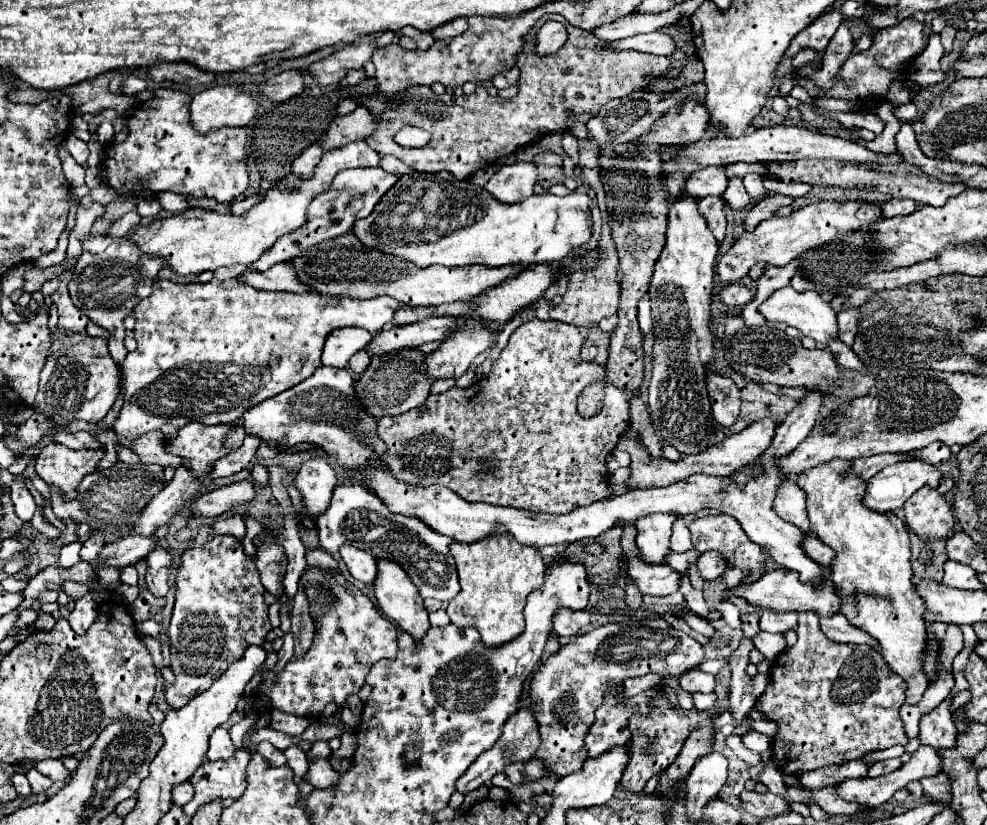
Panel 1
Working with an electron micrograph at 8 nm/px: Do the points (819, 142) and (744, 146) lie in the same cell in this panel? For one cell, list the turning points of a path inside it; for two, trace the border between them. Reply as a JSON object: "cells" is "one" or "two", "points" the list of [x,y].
{"cells":"one","points":[[745,145]]}

